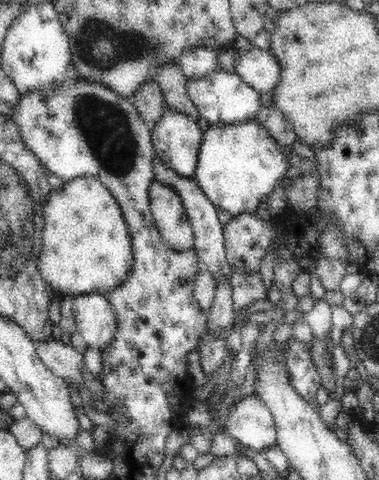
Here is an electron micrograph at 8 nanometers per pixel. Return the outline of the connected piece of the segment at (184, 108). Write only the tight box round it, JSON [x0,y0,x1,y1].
[154,63,200,122]

